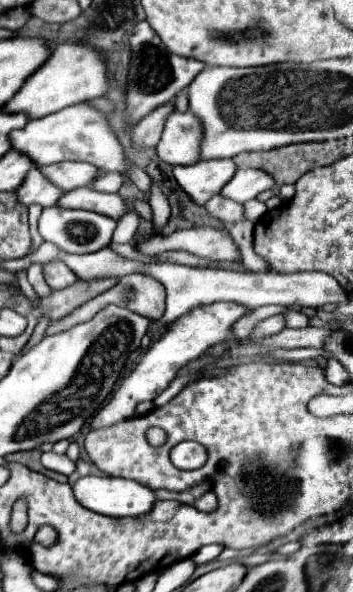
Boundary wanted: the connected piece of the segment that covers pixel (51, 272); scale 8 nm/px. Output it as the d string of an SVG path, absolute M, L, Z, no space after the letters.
M53 260L53 262L45 262L43 264L43 276L45 282L53 288L53 290L63 290L71 284L77 282L75 272L61 260Z

